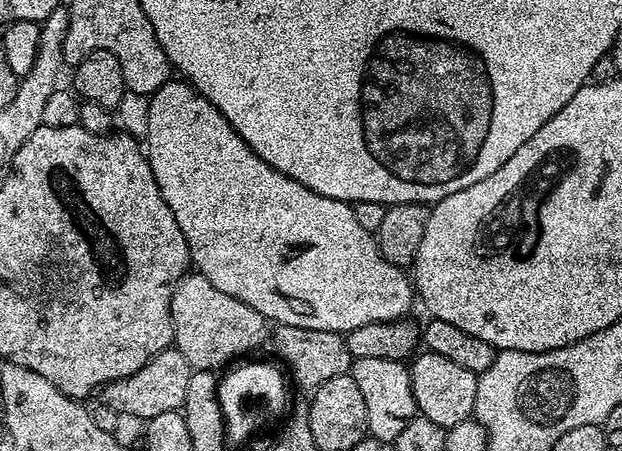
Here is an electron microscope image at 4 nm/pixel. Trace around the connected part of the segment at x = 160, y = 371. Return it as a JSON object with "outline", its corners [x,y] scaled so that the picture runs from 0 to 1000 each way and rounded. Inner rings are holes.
{"outline":[[[272,769],[248,787],[228,814],[222,814],[215,831],[203,831],[203,840],[190,840],[166,854],[158,867],[158,889],[170,902],[183,902],[183,911],[201,927],[236,929],[248,920],[260,920],[260,911],[294,909],[299,858],[305,849],[310,823],[299,787],[293,787],[280,769]]]}

